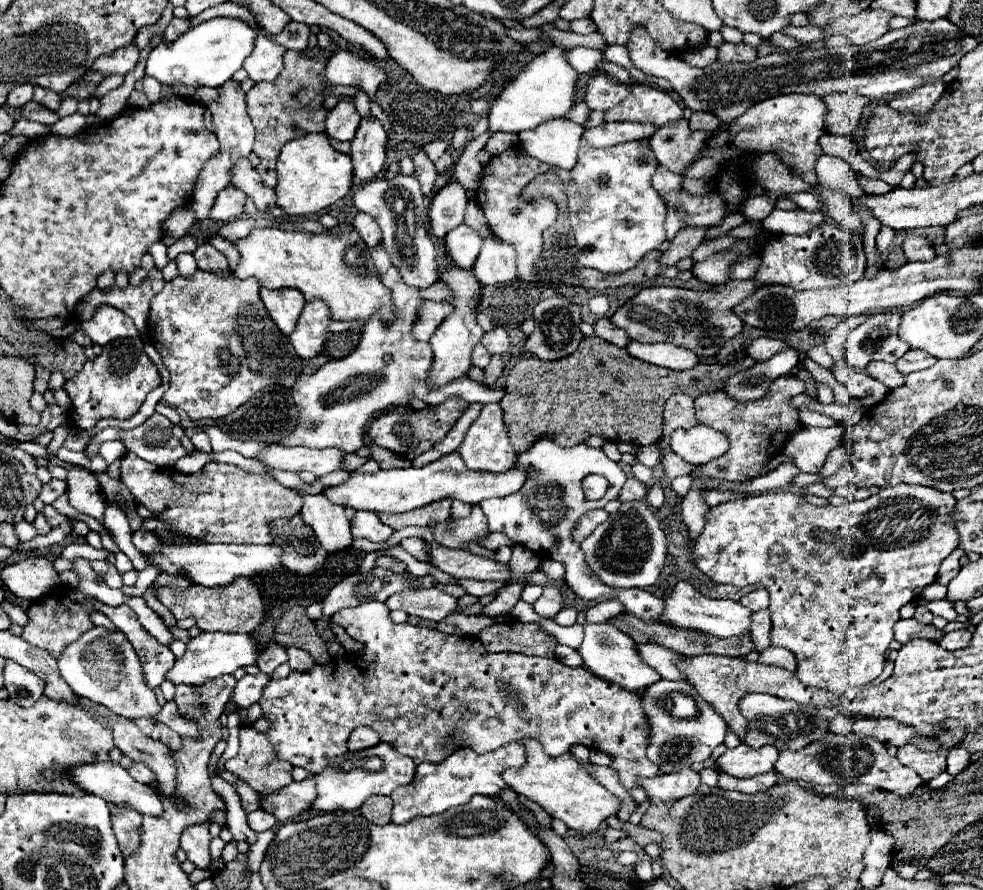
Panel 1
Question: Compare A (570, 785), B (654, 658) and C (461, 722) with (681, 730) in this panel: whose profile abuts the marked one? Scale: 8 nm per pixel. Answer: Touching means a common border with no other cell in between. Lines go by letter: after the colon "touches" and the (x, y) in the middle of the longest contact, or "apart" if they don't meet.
A: apart
B: touches (673, 680)
C: touches (648, 733)

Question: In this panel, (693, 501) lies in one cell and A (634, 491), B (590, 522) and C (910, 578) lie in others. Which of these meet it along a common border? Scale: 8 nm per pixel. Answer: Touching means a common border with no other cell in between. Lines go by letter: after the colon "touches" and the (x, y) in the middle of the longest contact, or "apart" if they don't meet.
A: apart
B: apart
C: touches (703, 525)

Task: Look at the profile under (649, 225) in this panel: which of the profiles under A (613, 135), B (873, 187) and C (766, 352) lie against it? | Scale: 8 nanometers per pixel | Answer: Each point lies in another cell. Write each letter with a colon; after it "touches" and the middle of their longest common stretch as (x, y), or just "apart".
A: touches (611, 145)
B: apart
C: apart

